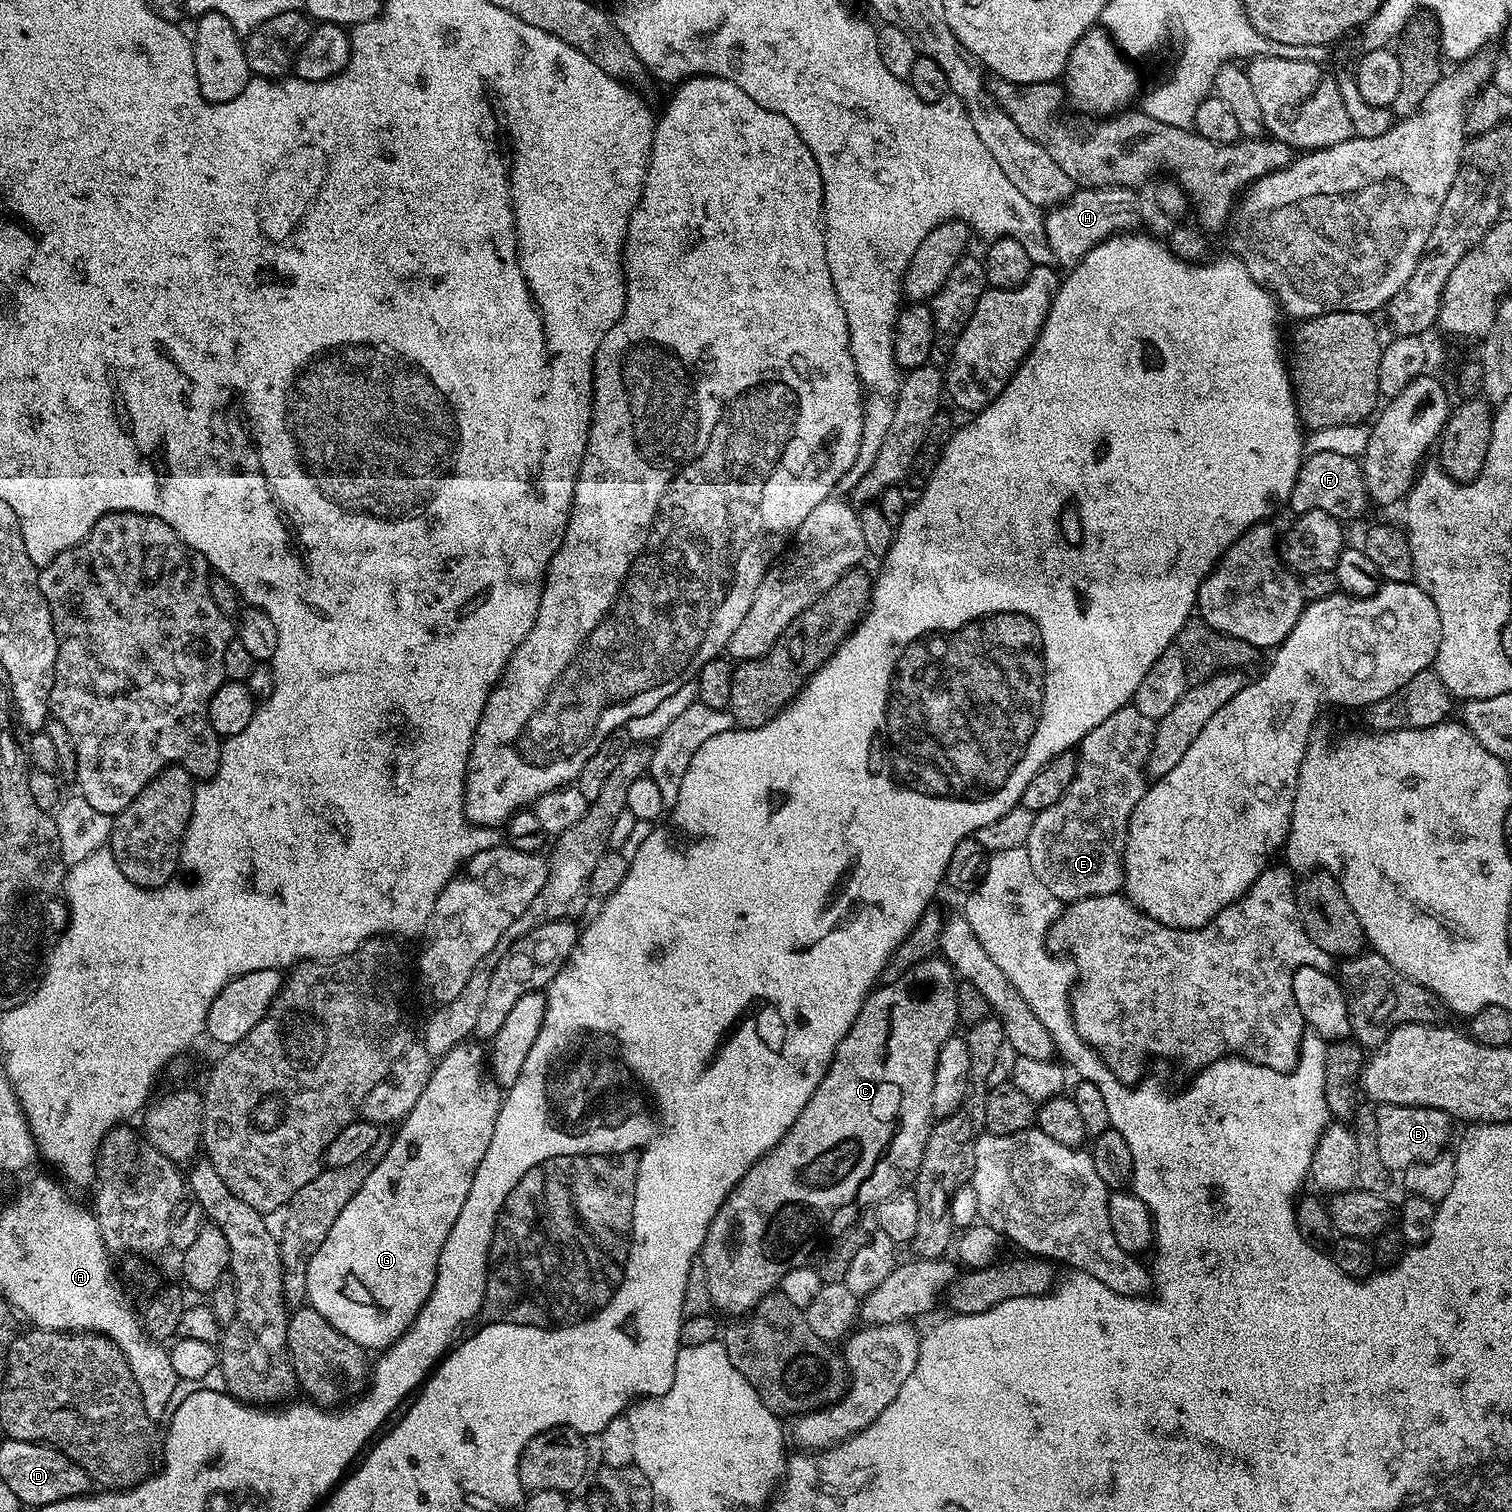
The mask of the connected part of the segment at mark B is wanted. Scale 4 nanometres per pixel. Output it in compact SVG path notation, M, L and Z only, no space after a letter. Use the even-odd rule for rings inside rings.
M1382 1104L1376 1108L1378 1130L1378 1158L1393 1173L1403 1173L1405 1168L1417 1164L1419 1160L1432 1160L1445 1151L1444 1143L1452 1136L1454 1121L1442 1110Z

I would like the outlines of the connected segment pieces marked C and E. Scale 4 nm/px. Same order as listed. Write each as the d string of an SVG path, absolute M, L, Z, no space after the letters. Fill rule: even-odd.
M929 958L918 962L897 980L900 980L897 984L881 983L879 987L868 993L858 1018L842 1038L822 1082L818 1082L814 1094L810 1094L810 1102L806 1102L806 1106L798 1114L798 1118L794 1118L794 1126L790 1126L790 1130L786 1130L786 1134L782 1134L780 1141L768 1151L767 1156L754 1162L754 1166L750 1166L748 1173L736 1183L736 1188L730 1190L730 1194L724 1199L718 1214L714 1214L714 1218L706 1230L702 1259L706 1270L706 1282L710 1286L710 1298L717 1309L721 1308L722 1311L729 1312L729 1317L739 1318L751 1312L753 1306L763 1296L769 1296L772 1292L777 1291L780 1279L786 1273L795 1268L803 1268L811 1261L808 1259L811 1258L816 1244L822 1243L824 1239L827 1241L829 1238L846 1231L847 1228L851 1228L858 1215L856 1200L858 1203L864 1204L860 1206L875 1206L890 1194L901 1191L907 1185L904 1183L907 1180L909 1183L920 1168L922 1154L926 1150L928 1135L934 1123L932 1095L934 1094L934 1070L938 1062L938 1050L958 1028L956 1019L957 981L954 979L952 965L943 958Z
M1125 706L1114 710L1106 722L1098 722L1086 738L1078 745L1076 757L1076 773L1074 782L1054 802L1054 806L1046 806L1046 810L1036 813L1034 826L1030 830L1027 842L1030 854L1030 866L1034 866L1034 874L1038 874L1042 886L1054 894L1065 905L1082 898L1098 898L1106 894L1120 892L1124 886L1124 843L1128 840L1128 823L1130 814L1134 814L1134 806L1144 796L1146 787L1146 771L1148 755L1152 752L1154 721L1146 718L1135 706Z

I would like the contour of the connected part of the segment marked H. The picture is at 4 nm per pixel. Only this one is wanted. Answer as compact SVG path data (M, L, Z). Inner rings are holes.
M1084 188L1073 192L1069 200L1051 209L1044 217L1044 239L1050 246L1055 263L1075 266L1086 253L1094 250L1096 244L1129 231L1136 220L1136 204L1132 201L1132 195L1131 191L1122 188Z

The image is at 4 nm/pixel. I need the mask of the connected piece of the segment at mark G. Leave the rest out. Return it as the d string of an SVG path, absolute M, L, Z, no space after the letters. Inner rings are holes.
M479 1043L455 1044L445 1056L439 1057L435 1061L432 1073L428 1076L426 1090L422 1090L422 1098L418 1098L418 1102L414 1102L408 1117L401 1120L395 1129L397 1132L396 1137L392 1140L392 1145L385 1150L384 1157L380 1161L377 1159L373 1163L371 1170L368 1171L366 1182L362 1182L362 1186L358 1186L358 1194L354 1194L354 1198L350 1198L350 1202L346 1202L342 1214L338 1214L338 1218L334 1218L334 1226L330 1226L330 1234L326 1234L322 1246L318 1246L314 1258L310 1258L306 1270L307 1303L314 1310L318 1310L318 1314L322 1314L322 1318L326 1318L326 1322L330 1322L330 1326L334 1326L334 1330L346 1334L346 1338L350 1338L350 1342L354 1342L359 1348L365 1350L389 1348L398 1338L402 1338L402 1334L416 1320L421 1306L428 1300L430 1290L436 1281L436 1267L438 1258L442 1254L442 1246L446 1246L446 1238L450 1238L450 1230L454 1230L454 1222L458 1222L458 1214L462 1214L462 1206L466 1202L466 1197L470 1195L474 1174L486 1154L486 1149L490 1146L490 1137L494 1134L494 1122L500 1113L501 1099L502 1089L492 1077L486 1063L485 1049Z

